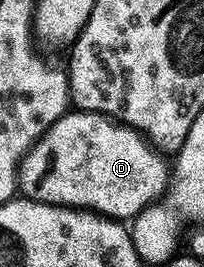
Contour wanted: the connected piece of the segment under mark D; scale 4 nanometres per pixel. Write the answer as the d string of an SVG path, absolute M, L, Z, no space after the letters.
M68 111L23 155L18 188L23 198L32 201L84 209L111 219L133 219L167 192L172 169L162 156L142 134L121 121L103 113Z

